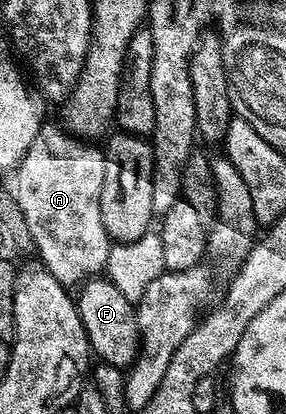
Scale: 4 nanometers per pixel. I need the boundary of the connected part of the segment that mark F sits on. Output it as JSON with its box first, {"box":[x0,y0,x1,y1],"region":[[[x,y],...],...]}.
{"box":[76,274,138,369],"region":[[[99,274],[82,280],[76,292],[78,313],[84,322],[90,351],[103,364],[127,369],[138,354],[138,313],[136,304],[117,289],[105,275]]]}

